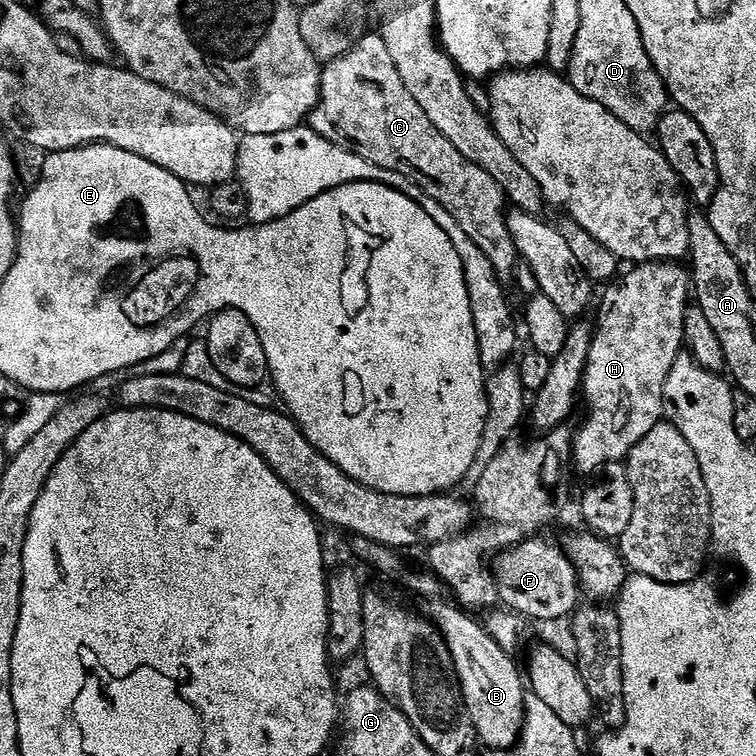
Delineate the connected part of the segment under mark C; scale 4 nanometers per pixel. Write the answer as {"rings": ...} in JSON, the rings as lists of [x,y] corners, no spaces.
{"rings":[[[365,34],[345,56],[323,65],[320,101],[312,111],[310,127],[326,138],[326,142],[334,142],[334,146],[343,148],[350,145],[352,151],[366,158],[366,162],[410,178],[413,186],[417,189],[420,187],[460,227],[459,235],[470,238],[470,242],[474,242],[474,246],[478,246],[478,250],[490,258],[490,266],[494,266],[497,279],[501,282],[513,279],[518,253],[508,229],[508,212],[504,208],[506,192],[481,166],[467,161],[457,147],[430,122],[430,118],[426,118],[426,110],[422,110],[422,106],[414,102],[410,90],[406,90],[406,82],[402,82],[402,74],[398,74],[398,66],[394,66],[394,58],[390,58],[390,50],[386,50],[386,42],[379,34]]]}

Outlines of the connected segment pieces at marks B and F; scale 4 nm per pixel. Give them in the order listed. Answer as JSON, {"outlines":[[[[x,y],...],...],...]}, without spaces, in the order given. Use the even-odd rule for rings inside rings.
{"outlines":[[[[429,603],[426,609],[427,619],[440,629],[452,655],[460,692],[464,695],[464,711],[468,713],[475,739],[477,736],[488,748],[513,748],[524,729],[526,680],[521,665],[519,668],[512,661],[513,653],[502,649],[479,619],[455,603]]],[[[529,538],[499,553],[492,564],[501,603],[511,612],[530,620],[550,622],[571,617],[580,604],[576,568],[567,552],[557,543]]]]}

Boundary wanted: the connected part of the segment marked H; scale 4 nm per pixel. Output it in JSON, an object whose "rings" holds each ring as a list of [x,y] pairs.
{"rings":[[[657,262],[654,264],[638,264],[635,265],[622,279],[619,281],[620,288],[616,288],[604,300],[604,317],[600,320],[600,325],[595,325],[594,335],[592,337],[592,345],[590,346],[590,358],[588,365],[584,371],[584,382],[582,385],[582,400],[588,403],[588,417],[584,420],[584,425],[577,430],[574,435],[574,443],[571,455],[576,456],[576,464],[584,472],[592,472],[603,470],[610,464],[619,464],[627,461],[628,455],[634,450],[634,446],[638,446],[638,442],[642,442],[642,438],[646,438],[646,434],[650,434],[650,430],[654,430],[656,424],[661,423],[666,416],[666,405],[664,402],[664,383],[670,374],[670,370],[674,366],[674,362],[682,355],[684,343],[684,319],[690,307],[690,272],[683,263],[680,262]]]}

